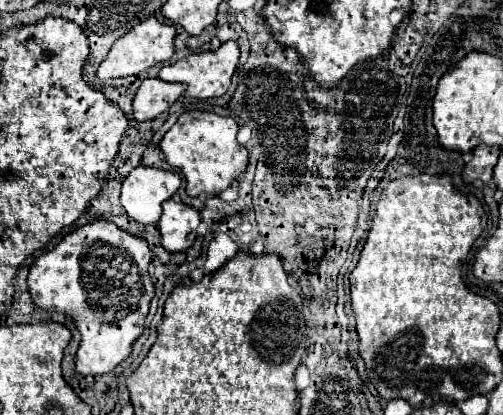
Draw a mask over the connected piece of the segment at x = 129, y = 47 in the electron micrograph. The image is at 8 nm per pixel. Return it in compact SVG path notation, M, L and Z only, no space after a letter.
M150 17L142 21L140 25L132 27L124 37L120 37L106 59L98 67L98 77L100 79L114 79L114 77L128 77L128 75L138 75L144 69L164 63L174 55L174 37L176 37L176 27L160 23L156 17Z

